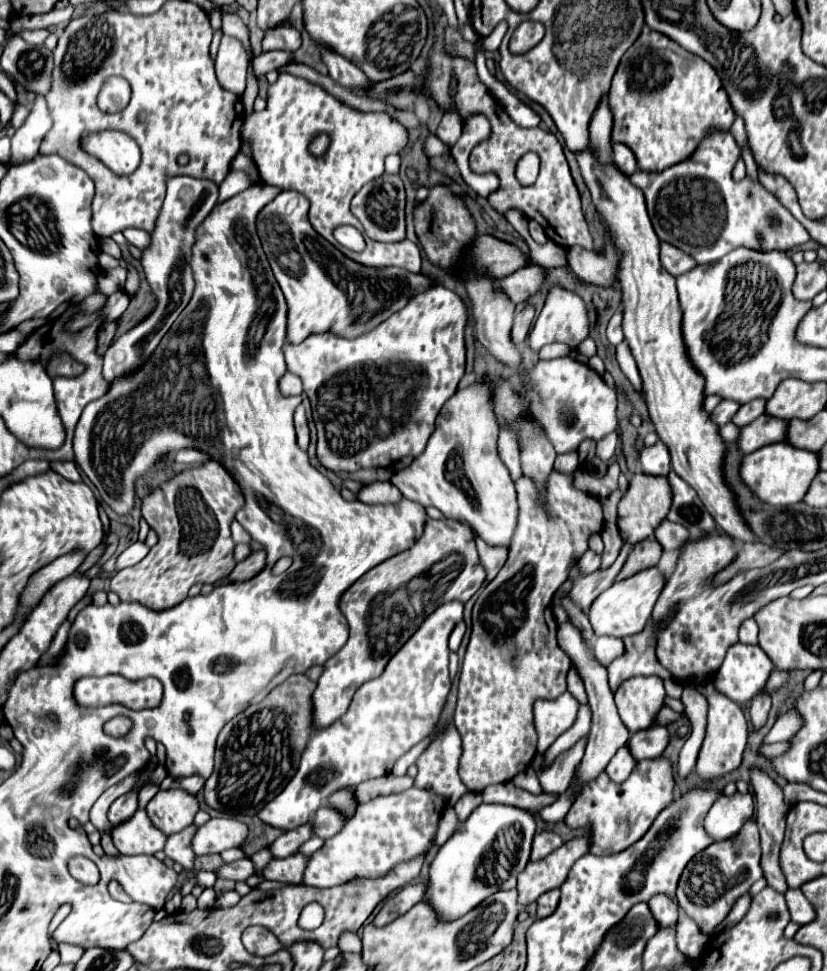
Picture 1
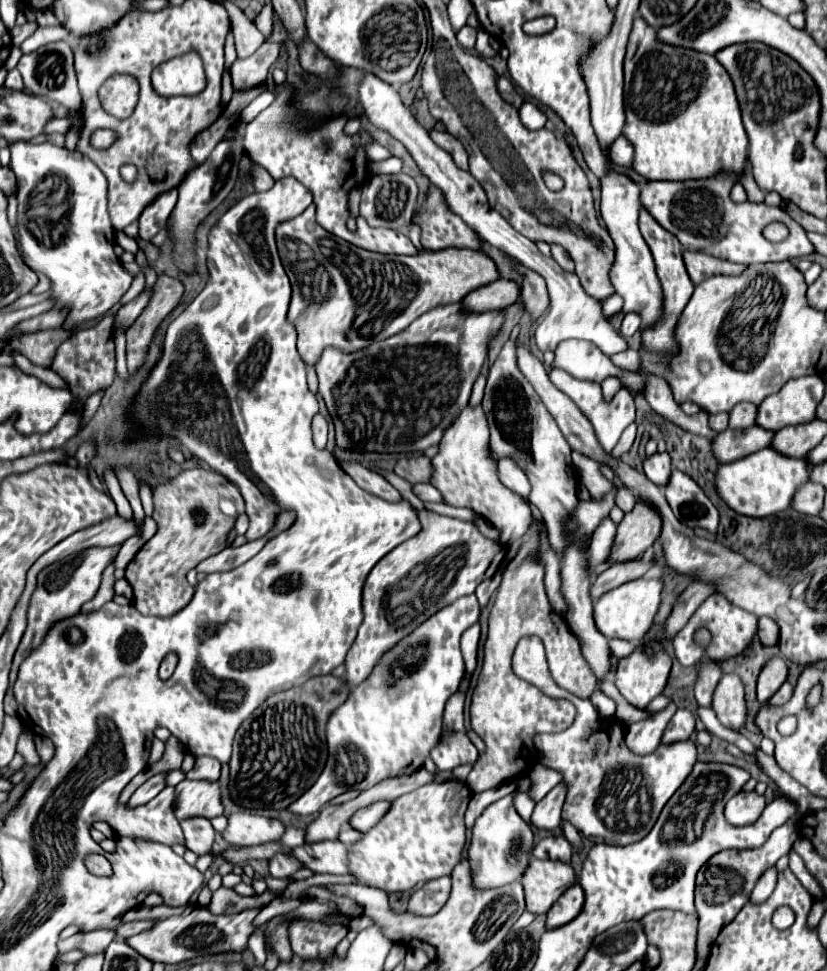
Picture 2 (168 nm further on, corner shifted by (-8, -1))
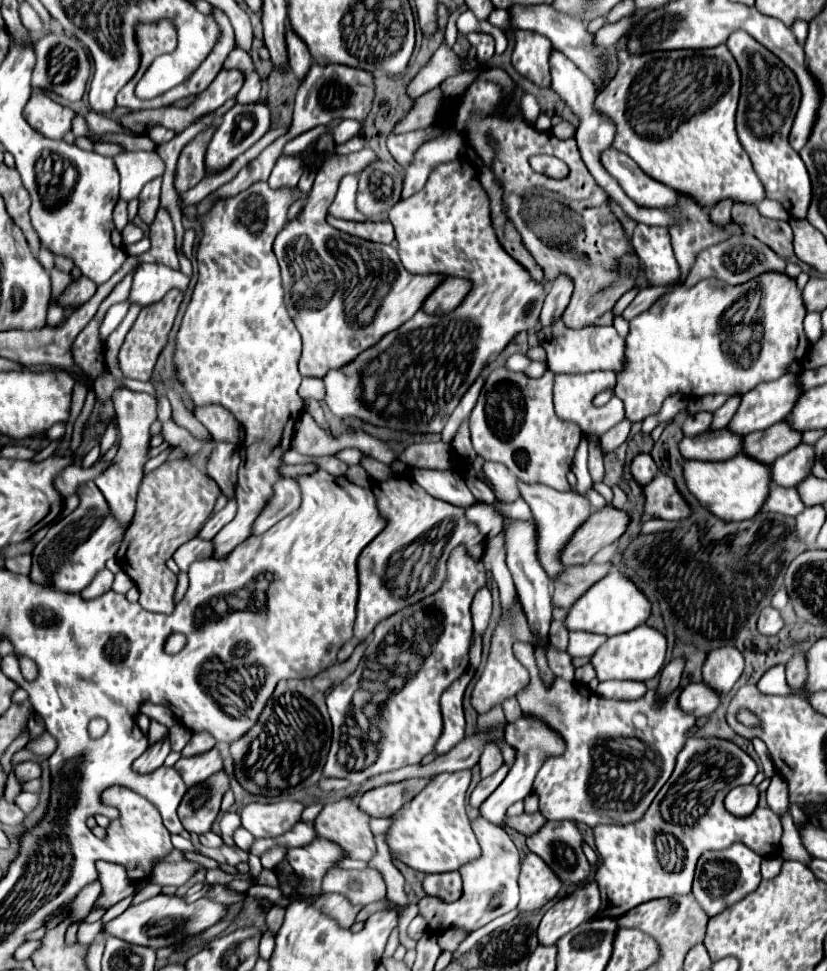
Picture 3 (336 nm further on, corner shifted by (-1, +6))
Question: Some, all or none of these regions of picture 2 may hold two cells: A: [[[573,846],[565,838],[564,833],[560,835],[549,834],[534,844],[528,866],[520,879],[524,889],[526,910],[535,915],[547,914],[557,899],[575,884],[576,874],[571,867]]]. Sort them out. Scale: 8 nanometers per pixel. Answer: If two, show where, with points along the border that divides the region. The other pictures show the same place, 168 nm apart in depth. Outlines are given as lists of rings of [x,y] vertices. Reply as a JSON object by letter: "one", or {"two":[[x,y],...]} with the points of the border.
{"A":{"two":[[531,857],[552,859],[569,864]]}}

